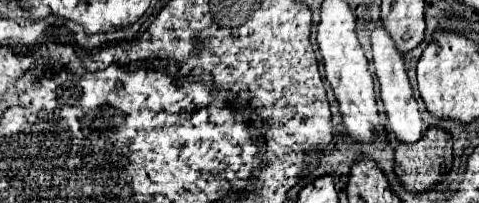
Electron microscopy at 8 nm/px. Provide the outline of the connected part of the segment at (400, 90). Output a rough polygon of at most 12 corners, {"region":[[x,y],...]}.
{"region":[[382,21],[370,33],[380,97],[398,141],[424,123],[404,59]]}

